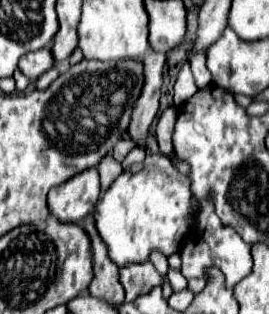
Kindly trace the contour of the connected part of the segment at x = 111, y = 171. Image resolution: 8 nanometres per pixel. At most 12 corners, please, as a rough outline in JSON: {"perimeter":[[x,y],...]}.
{"perimeter":[[112,156],[100,162],[102,194],[112,186],[120,174],[120,164]]}

